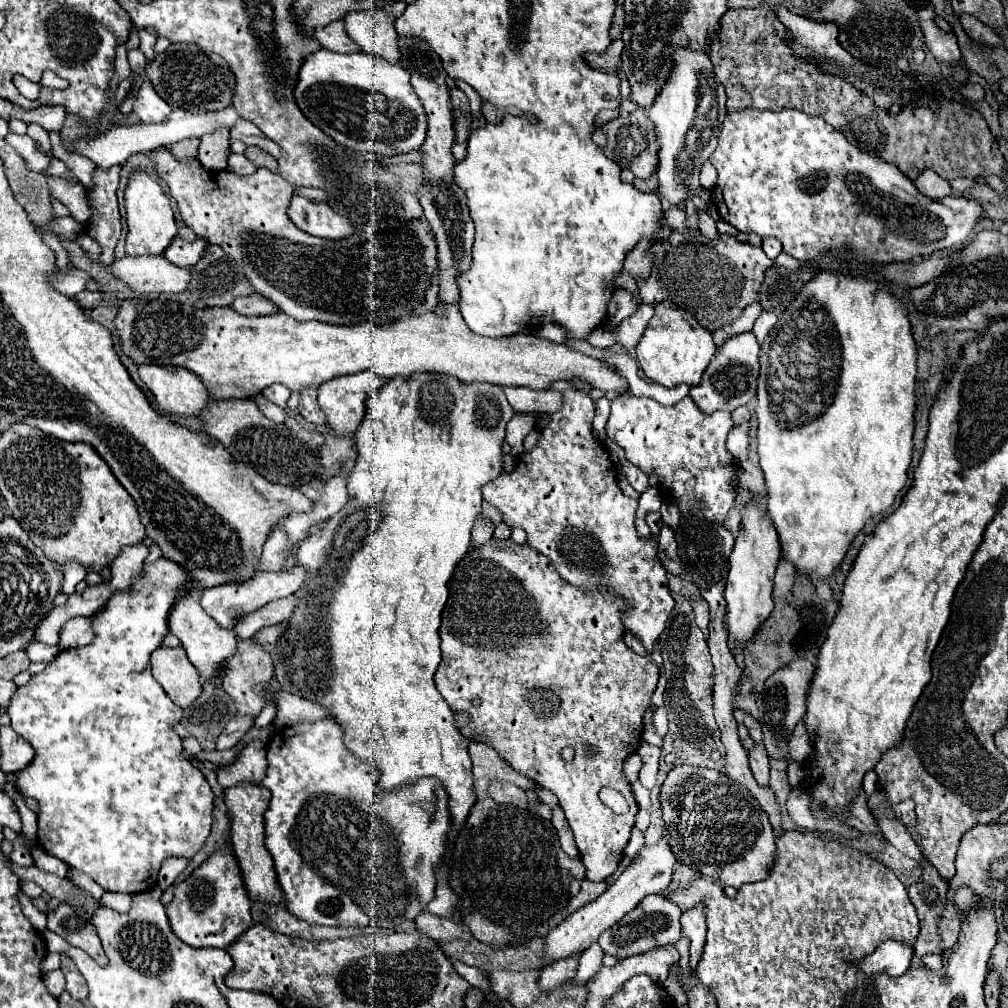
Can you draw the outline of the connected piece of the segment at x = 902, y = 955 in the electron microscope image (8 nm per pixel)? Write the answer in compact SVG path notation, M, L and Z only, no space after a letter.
M888 940L888 942L882 942L870 956L858 960L856 968L866 976L886 974L886 976L898 978L910 968L910 962L912 962L912 948L900 942Z

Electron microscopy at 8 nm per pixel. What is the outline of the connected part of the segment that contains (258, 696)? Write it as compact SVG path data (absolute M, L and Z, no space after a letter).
M240 640L236 646L236 654L230 656L222 668L218 670L222 688L234 698L236 708L238 708L238 716L258 716L260 710L266 706L266 684L272 680L274 676L274 664L268 652L264 652L260 646L248 642L248 640Z

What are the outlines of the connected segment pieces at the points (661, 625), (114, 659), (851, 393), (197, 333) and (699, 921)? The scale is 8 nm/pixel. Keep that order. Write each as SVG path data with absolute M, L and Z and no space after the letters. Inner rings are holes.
M562 392L562 408L554 412L550 422L540 430L538 444L530 450L530 454L520 456L518 466L512 472L502 472L498 478L482 486L482 494L488 504L500 510L510 528L522 528L528 534L528 544L546 556L566 582L590 590L606 586L618 598L622 598L628 606L622 610L624 628L642 642L646 652L652 652L656 640L666 628L668 614L674 608L674 598L670 596L666 568L658 558L658 542L638 534L634 526L638 502L624 496L618 488L614 464L592 432L594 412L594 400L586 392Z
M156 560L152 564L144 564L144 572L142 576L134 582L134 592L132 594L120 594L116 592L114 598L110 598L110 602L106 604L106 608L102 608L94 618L92 618L92 628L94 628L94 640L88 646L82 648L70 648L70 650L62 650L48 666L46 670L42 670L40 674L34 674L30 678L28 684L18 686L18 694L14 694L14 698L10 700L8 706L8 716L12 720L12 728L26 740L32 744L36 756L30 762L28 768L16 772L16 788L24 798L34 798L40 804L40 812L38 812L38 844L50 854L60 858L68 868L76 868L88 876L92 876L106 892L126 892L126 894L136 894L136 892L144 892L144 890L152 890L156 886L156 878L158 878L158 870L162 866L162 862L166 858L176 858L176 856L184 856L184 858L192 858L206 842L206 838L210 836L210 826L212 826L212 808L214 808L214 794L204 778L204 774L194 768L184 756L182 756L182 738L174 732L174 724L180 722L182 716L182 708L178 708L162 690L162 686L154 680L152 672L150 672L150 654L162 644L162 638L168 634L168 612L174 604L174 600L178 598L178 594L186 592L186 584L188 576L186 572L170 562L170 560Z
M820 272L808 284L802 286L798 296L780 314L778 324L770 330L768 338L762 342L760 350L760 378L756 396L756 418L758 418L758 458L764 472L768 516L776 526L780 536L782 554L794 564L798 572L804 572L810 580L826 580L842 564L852 540L858 532L878 514L892 508L896 494L904 488L908 480L908 466L912 462L912 434L914 434L914 380L916 380L916 344L912 338L910 322L904 306L888 290L880 290L876 282L864 278L848 278L842 274Z
M122 300L114 318L122 352L136 364L184 366L204 382L212 400L254 398L264 388L280 382L292 392L304 386L320 386L344 374L372 370L382 378L438 372L462 382L488 382L498 386L526 386L546 390L556 380L582 380L602 392L626 392L628 384L596 358L570 350L530 334L504 338L476 336L460 316L456 304L446 304L444 314L426 312L398 322L376 326L334 326L322 322L298 322L282 312L248 318L232 308L194 308L162 300ZM140 312L142 330L140 330ZM128 326L130 330L122 330ZM130 332L130 334L122 334Z
M692 908L684 912L680 924L682 924L682 934L690 940L690 966L696 968L706 944L706 922L702 908Z

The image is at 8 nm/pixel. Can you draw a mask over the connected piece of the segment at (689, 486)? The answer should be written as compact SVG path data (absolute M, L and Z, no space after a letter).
M624 394L612 402L612 412L606 424L606 434L626 452L626 458L636 464L648 476L658 478L658 486L670 494L682 514L692 510L700 510L710 522L724 524L730 508L736 502L738 492L738 468L734 456L726 448L726 438L734 422L730 412L714 412L704 414L690 396L674 406L662 406L652 398L636 398L632 394Z

